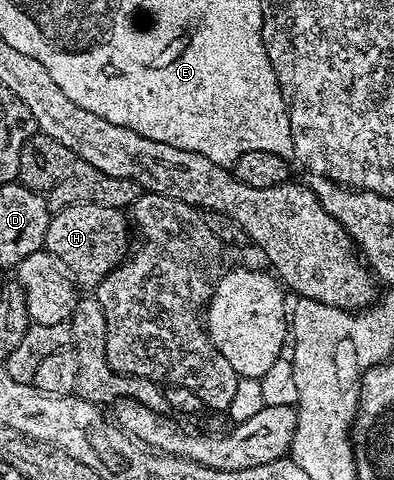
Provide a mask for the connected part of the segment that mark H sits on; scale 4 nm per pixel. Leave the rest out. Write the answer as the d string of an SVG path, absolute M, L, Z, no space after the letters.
M74 204L52 215L43 239L46 251L59 261L64 273L80 289L102 285L103 279L128 255L129 220L120 209L96 204Z

